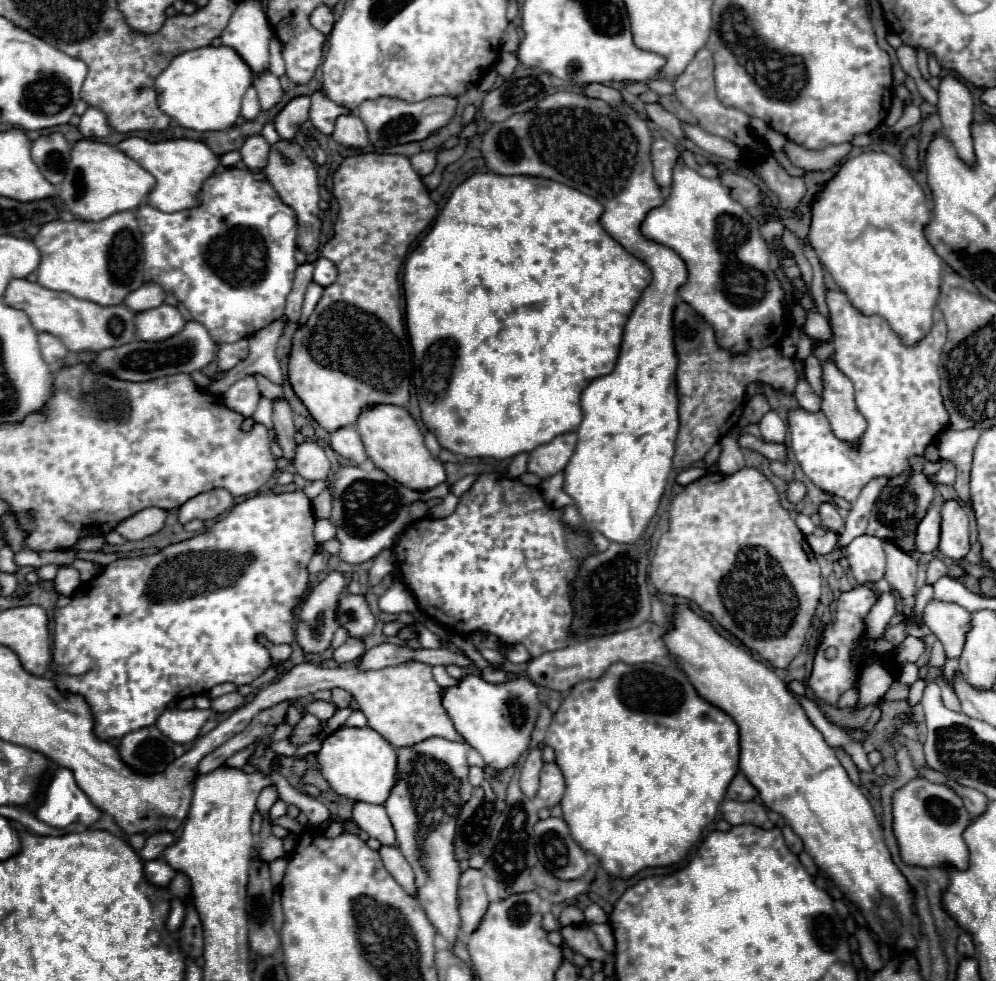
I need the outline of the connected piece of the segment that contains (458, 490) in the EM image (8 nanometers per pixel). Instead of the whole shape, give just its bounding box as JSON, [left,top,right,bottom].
[450,474,477,497]

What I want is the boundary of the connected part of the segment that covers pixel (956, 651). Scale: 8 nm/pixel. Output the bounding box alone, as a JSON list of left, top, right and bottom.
[923,600,969,658]

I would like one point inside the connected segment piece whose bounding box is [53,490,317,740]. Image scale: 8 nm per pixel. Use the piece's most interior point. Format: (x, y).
(174, 624)

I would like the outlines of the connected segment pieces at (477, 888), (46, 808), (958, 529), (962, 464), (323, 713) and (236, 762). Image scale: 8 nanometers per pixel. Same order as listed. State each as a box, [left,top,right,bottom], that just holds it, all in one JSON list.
[[459,868,489,934],[35,768,101,828],[939,500,971,562],[937,428,979,504],[303,700,337,722],[225,746,253,768]]

